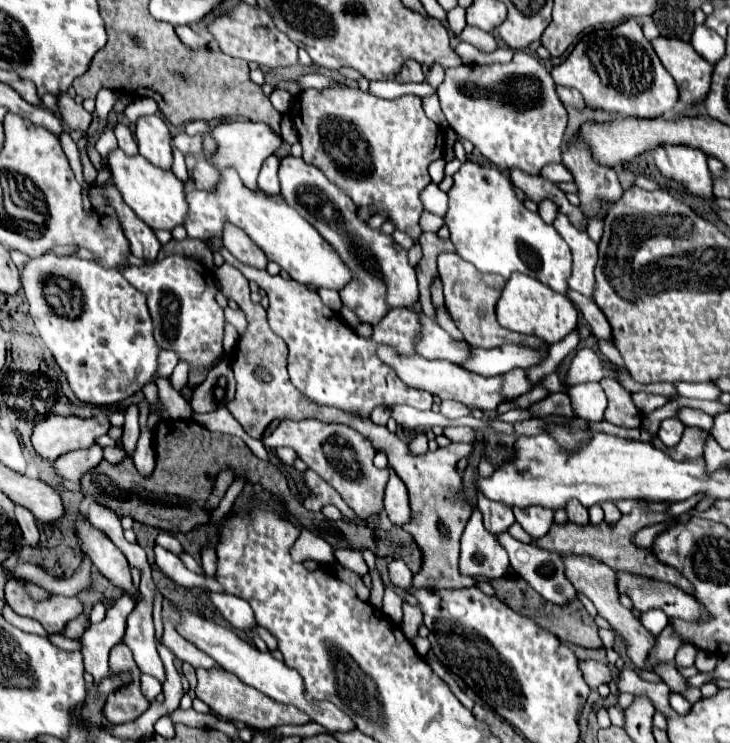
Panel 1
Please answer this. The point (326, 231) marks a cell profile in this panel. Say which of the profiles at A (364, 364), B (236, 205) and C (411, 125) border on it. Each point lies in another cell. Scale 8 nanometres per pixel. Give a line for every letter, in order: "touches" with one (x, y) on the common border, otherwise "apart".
A: touches (393, 309)
B: touches (321, 236)
C: touches (331, 180)

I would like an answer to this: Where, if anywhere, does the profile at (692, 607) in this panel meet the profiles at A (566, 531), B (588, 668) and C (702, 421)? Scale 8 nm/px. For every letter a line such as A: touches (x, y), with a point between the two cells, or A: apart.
A: touches (656, 579)
B: apart
C: apart

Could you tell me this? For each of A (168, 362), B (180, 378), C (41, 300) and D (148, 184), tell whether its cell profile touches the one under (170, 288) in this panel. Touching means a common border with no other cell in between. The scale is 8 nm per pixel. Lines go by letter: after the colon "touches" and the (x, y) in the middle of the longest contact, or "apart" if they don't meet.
A: touches (172, 351)
B: touches (186, 363)
C: touches (147, 306)
D: apart

